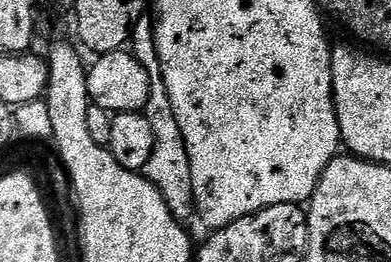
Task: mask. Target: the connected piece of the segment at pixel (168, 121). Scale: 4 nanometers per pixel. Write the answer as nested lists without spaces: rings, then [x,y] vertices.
[[[144,16],[137,20],[131,33],[130,45],[137,61],[140,62],[151,77],[151,95],[145,109],[149,124],[153,124],[155,133],[155,151],[149,160],[145,171],[146,177],[155,183],[163,198],[171,204],[171,212],[180,220],[187,220],[195,210],[195,196],[193,194],[193,172],[189,172],[189,160],[183,144],[181,128],[177,124],[177,116],[173,116],[173,108],[169,104],[169,92],[163,83],[161,64],[157,56],[155,43],[155,22]]]

